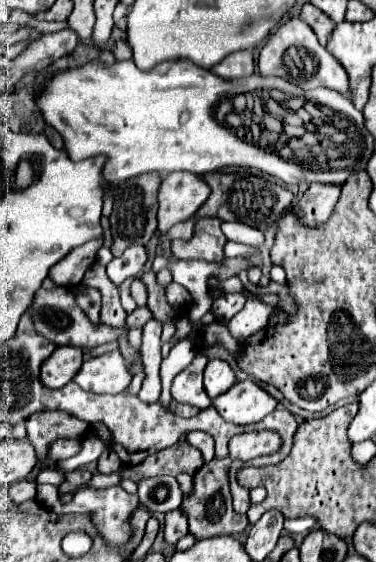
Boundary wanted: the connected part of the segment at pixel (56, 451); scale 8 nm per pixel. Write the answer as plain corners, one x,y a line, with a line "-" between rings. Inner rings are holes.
57,440
51,446
51,460
63,460
63,458
71,458
75,454
81,452
81,440

